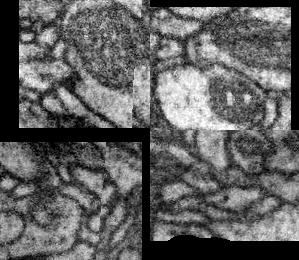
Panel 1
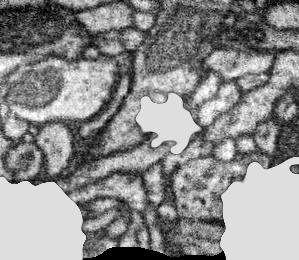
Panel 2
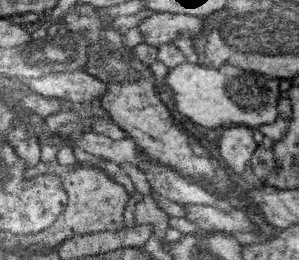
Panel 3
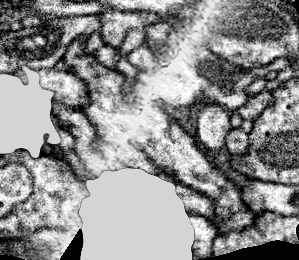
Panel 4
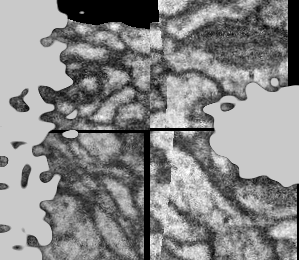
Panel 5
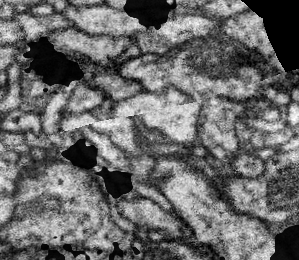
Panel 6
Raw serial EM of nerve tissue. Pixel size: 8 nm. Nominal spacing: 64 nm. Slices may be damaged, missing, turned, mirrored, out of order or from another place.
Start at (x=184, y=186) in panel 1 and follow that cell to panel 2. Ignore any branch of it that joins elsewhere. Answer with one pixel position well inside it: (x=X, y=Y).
(x=96, y=207)

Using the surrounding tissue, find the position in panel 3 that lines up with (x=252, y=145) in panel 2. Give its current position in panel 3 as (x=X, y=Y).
(x=41, y=163)

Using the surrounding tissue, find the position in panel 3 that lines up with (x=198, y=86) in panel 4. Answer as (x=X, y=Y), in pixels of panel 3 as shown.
(x=219, y=103)

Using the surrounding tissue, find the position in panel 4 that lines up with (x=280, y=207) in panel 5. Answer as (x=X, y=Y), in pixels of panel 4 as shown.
(x=270, y=174)

